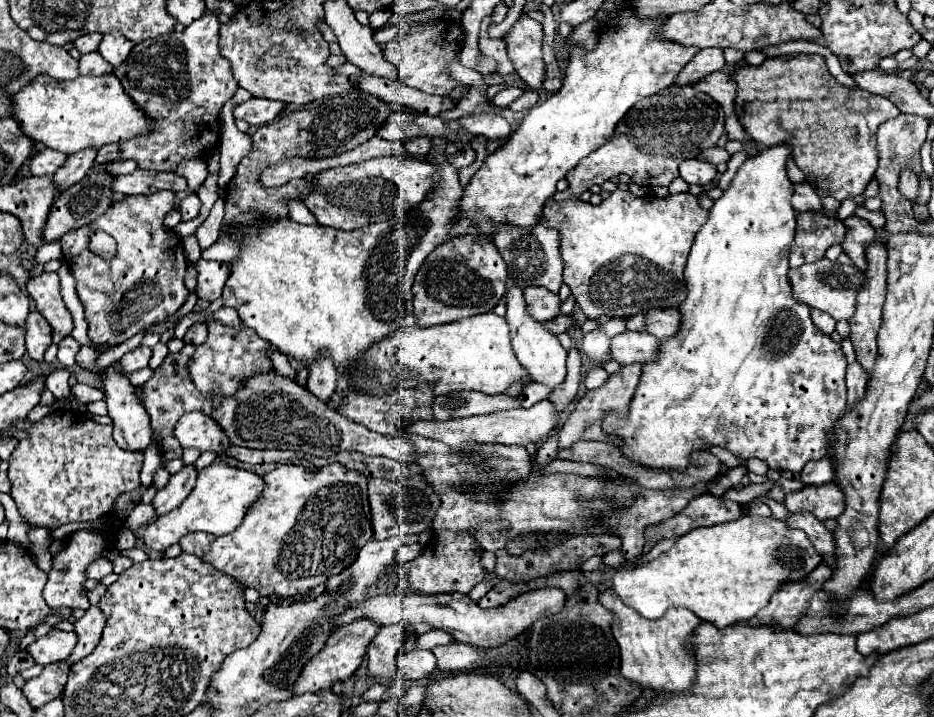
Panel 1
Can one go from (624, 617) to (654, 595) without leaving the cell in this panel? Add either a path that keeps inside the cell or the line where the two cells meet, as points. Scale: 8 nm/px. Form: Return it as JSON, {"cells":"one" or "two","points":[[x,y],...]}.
{"cells":"two","points":[[615,590],[619,599],[622,599],[626,606],[633,608],[644,618],[655,620],[656,618],[661,618],[668,608],[680,607]]}

